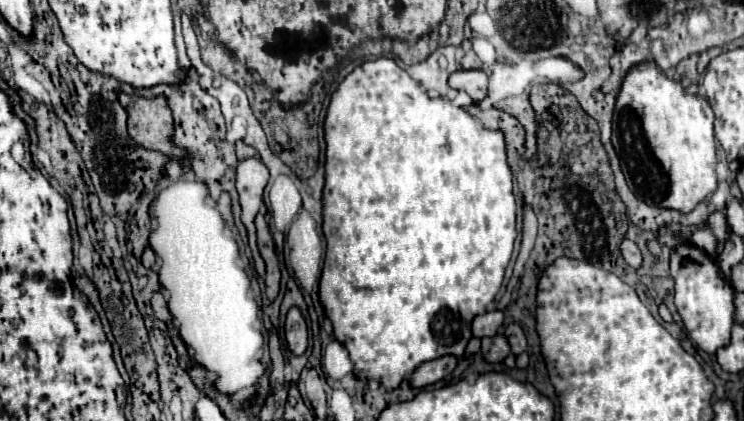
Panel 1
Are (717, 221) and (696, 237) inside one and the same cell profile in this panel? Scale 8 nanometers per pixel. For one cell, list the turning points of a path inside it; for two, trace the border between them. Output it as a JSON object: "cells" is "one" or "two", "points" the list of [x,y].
{"cells":"two","points":[[705,226],[706,229],[709,232],[711,232],[711,234],[713,234],[713,236],[716,238],[715,250],[718,255]]}

